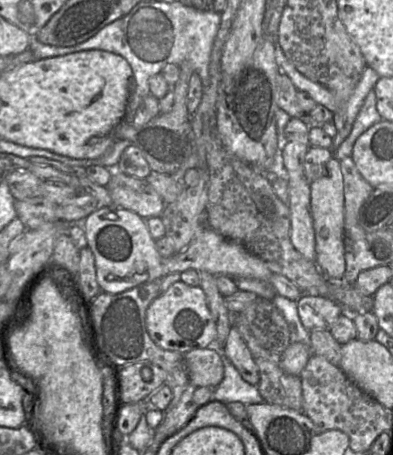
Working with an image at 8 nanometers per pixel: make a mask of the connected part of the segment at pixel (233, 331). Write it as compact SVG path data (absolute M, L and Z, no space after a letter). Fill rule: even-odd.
M236 327L230 328L228 337L223 344L223 355L231 361L246 382L258 385L259 369Z

